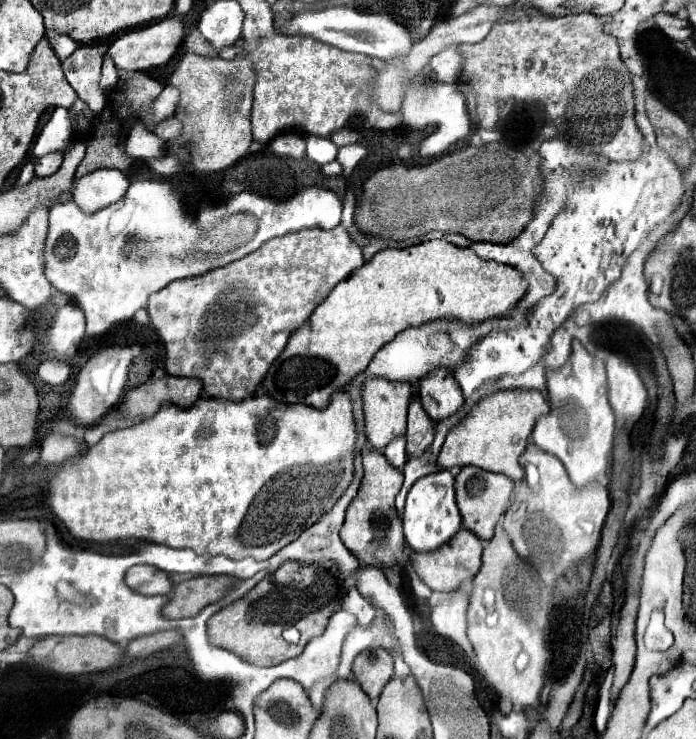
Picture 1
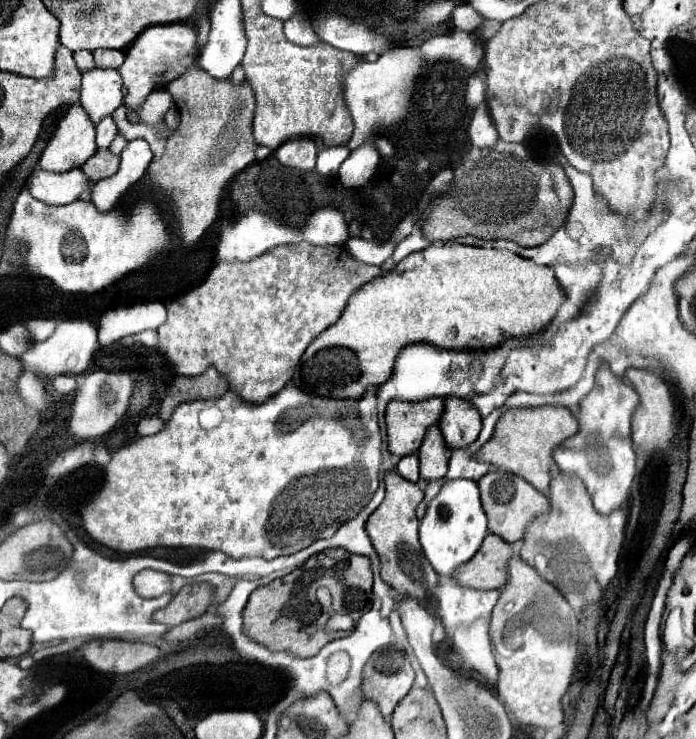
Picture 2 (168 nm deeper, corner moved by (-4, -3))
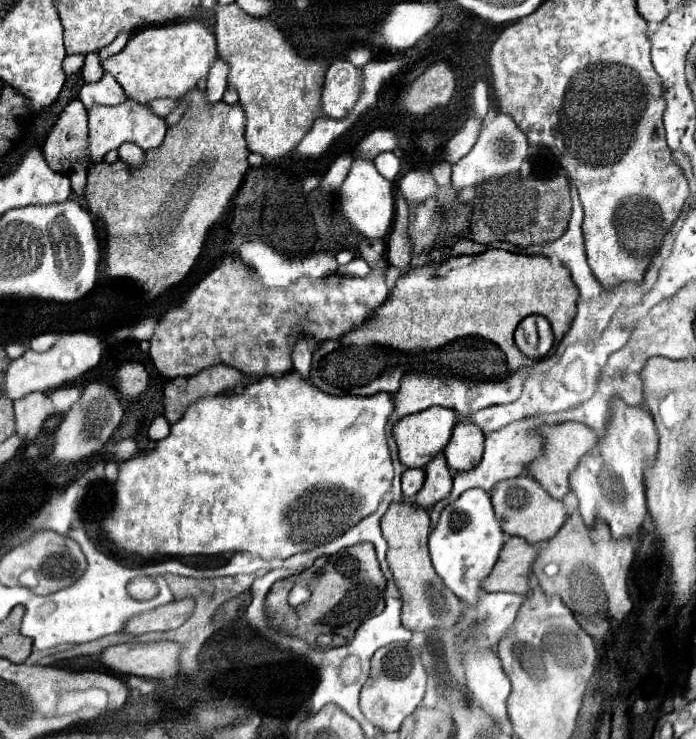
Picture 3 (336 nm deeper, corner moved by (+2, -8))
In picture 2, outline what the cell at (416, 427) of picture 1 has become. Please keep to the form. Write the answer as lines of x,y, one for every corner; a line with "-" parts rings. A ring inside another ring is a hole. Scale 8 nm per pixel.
432,426
418,450
420,478
424,482
444,478
448,470
448,456
450,456
450,450
442,438
442,432
438,430
438,426

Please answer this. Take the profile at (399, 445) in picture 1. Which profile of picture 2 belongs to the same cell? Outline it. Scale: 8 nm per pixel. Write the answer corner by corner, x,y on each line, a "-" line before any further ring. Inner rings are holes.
410,454
406,458
402,458
398,462
398,474
410,482
418,482
420,478
420,472
418,472
418,456
416,454

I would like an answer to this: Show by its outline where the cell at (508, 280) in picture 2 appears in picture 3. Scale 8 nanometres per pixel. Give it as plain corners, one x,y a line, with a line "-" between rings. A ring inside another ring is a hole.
488,249
480,255
458,255
442,259
436,265
428,263
404,273
388,299
376,307
376,313
372,313
368,321
352,327
340,339
326,339
318,345
312,359
310,383
328,395
376,395
380,391
398,391
400,379
408,371
430,375
442,373
472,381
504,379
504,375
534,363
534,359
526,357
514,343
518,323
528,315
548,317
554,339
560,341
576,315
576,299
578,293
570,279
570,271
540,255
528,257
504,249

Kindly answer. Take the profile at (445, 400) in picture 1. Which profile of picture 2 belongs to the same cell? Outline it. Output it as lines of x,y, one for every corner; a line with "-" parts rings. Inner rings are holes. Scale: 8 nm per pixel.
448,398
446,410
440,418
440,430
448,448
466,448
478,438
482,430
482,416
468,400

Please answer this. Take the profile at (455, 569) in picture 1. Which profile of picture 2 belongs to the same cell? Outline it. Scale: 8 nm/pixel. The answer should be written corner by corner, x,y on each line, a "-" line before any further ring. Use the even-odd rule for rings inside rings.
496,534
486,536
478,554
456,572
456,582
470,588
494,590
506,586
506,566
514,548

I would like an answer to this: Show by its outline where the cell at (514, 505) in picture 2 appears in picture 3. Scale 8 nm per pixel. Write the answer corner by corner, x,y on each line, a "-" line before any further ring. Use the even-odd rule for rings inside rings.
520,475
520,477
496,483
496,487
490,493
490,499
492,499
494,513
502,523
504,533
518,535
528,543
540,543
540,541
554,537
568,517
568,511
564,509
564,505
548,497
546,491
542,491
542,487
528,475
526,477

